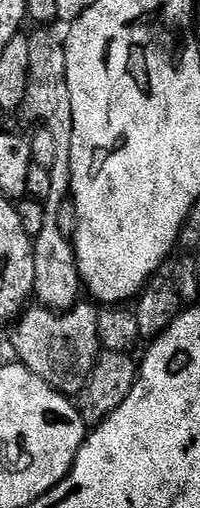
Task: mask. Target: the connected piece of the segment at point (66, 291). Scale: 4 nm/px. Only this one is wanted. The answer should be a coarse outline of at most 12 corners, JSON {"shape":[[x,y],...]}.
{"shape":[[28,38],[25,114],[56,144],[44,229],[33,236],[33,298],[50,311],[84,288],[58,205],[70,193],[72,93],[66,45]]}

